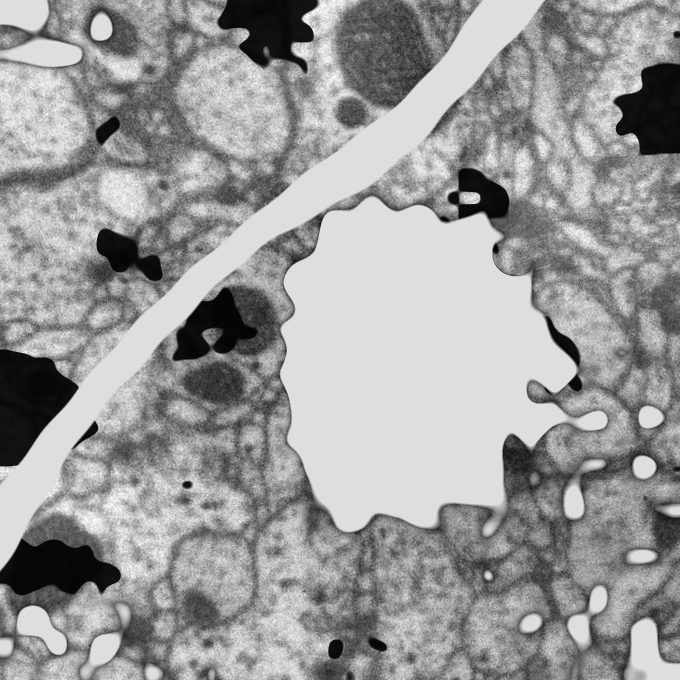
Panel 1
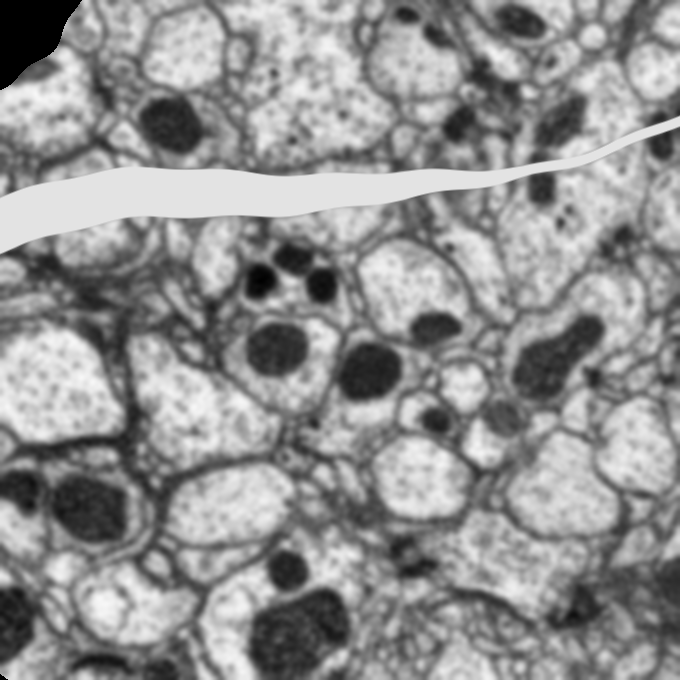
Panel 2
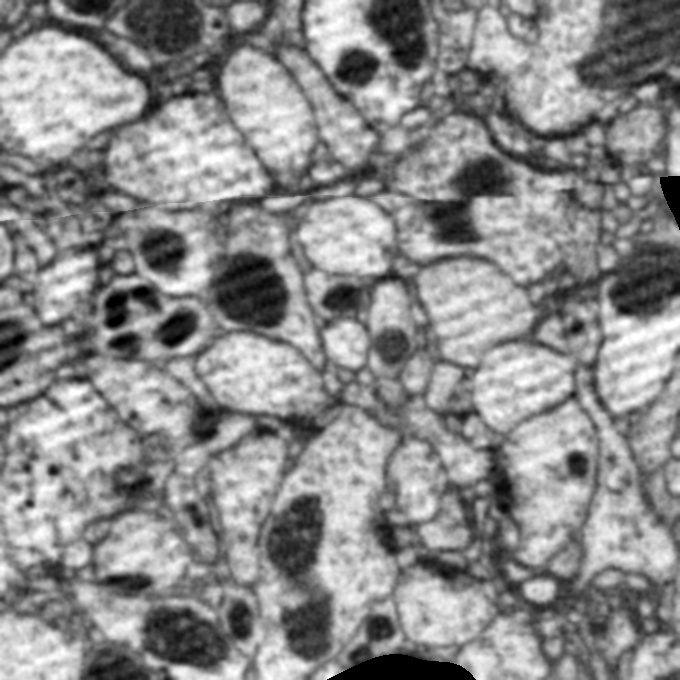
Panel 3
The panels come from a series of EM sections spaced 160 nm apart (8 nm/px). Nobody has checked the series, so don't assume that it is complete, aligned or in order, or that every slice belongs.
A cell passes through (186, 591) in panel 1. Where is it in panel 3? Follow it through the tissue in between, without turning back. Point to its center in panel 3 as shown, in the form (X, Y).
(141, 554)

